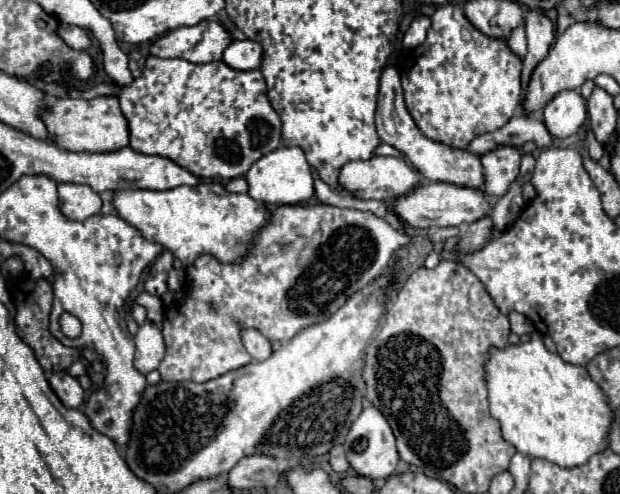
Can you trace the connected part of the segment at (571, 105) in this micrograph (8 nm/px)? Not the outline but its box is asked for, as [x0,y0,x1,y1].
[543,91,587,137]

